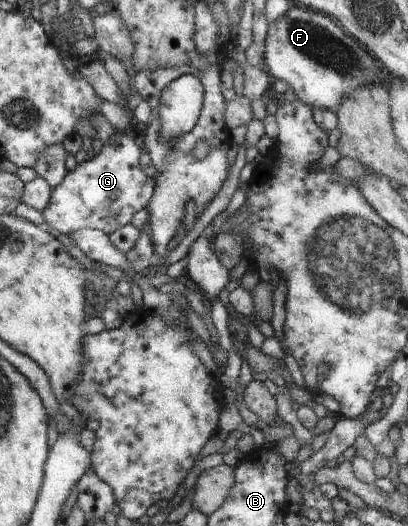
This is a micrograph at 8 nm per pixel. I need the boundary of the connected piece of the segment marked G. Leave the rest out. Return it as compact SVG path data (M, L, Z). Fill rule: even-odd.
M117 132L118 138L112 145L105 145L91 160L87 160L68 172L67 177L53 190L53 197L50 208L43 213L46 222L54 230L63 235L69 234L71 230L89 228L103 231L110 236L119 228L133 222L133 216L139 210L148 210L151 204L154 191L156 190L155 178L147 176L141 170L141 147L129 134Z

